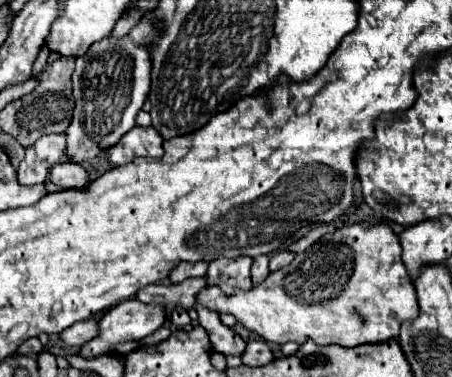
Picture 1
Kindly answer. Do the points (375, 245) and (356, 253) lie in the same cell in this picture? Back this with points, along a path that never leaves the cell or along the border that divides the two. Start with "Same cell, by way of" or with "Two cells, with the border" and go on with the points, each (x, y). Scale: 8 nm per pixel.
Same cell, by way of (364, 244)

